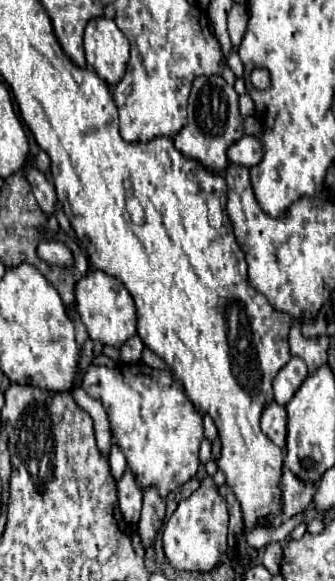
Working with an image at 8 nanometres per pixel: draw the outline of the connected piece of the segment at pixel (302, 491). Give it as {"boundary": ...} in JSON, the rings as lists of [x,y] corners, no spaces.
{"boundary":[[[283,470],[283,476],[279,480],[279,490],[281,490],[281,506],[277,514],[267,516],[263,522],[269,528],[281,526],[283,522],[287,522],[289,518],[293,518],[295,514],[303,512],[307,508],[307,504],[313,498],[315,488],[309,484],[303,484],[301,480],[297,480],[289,470]]]}

